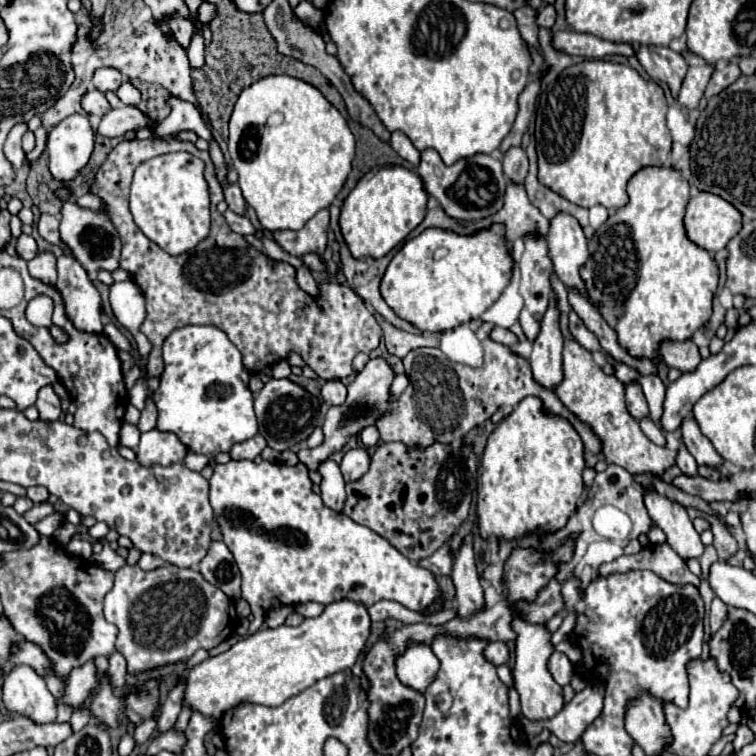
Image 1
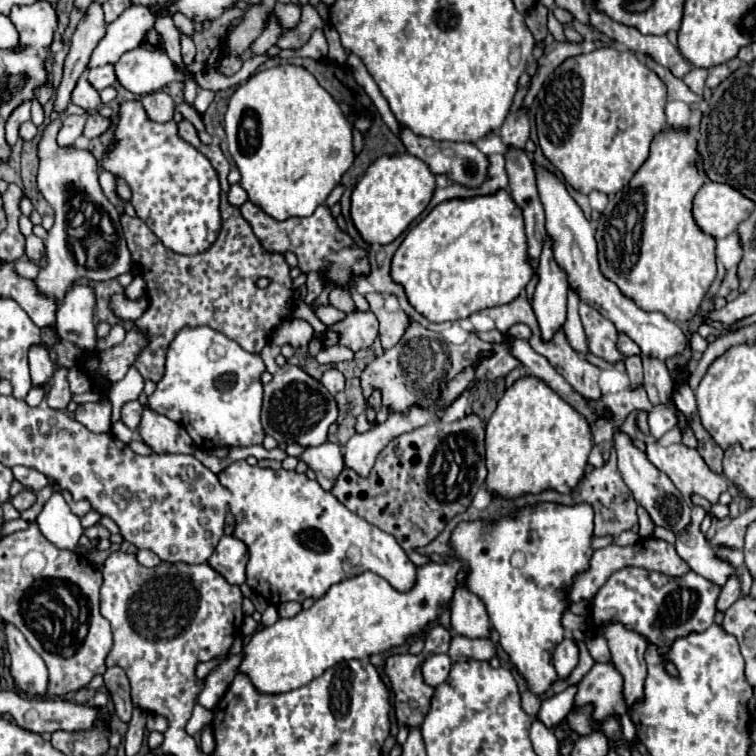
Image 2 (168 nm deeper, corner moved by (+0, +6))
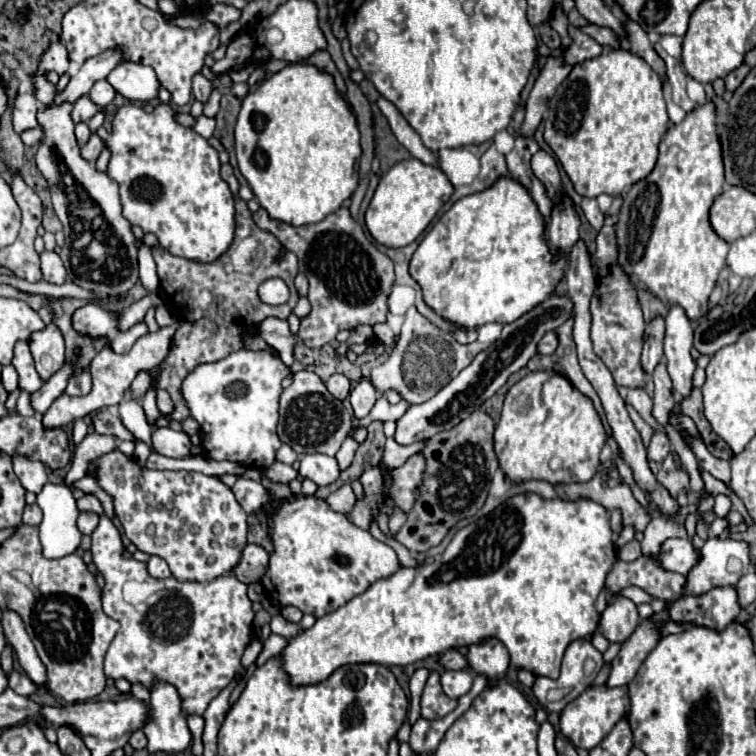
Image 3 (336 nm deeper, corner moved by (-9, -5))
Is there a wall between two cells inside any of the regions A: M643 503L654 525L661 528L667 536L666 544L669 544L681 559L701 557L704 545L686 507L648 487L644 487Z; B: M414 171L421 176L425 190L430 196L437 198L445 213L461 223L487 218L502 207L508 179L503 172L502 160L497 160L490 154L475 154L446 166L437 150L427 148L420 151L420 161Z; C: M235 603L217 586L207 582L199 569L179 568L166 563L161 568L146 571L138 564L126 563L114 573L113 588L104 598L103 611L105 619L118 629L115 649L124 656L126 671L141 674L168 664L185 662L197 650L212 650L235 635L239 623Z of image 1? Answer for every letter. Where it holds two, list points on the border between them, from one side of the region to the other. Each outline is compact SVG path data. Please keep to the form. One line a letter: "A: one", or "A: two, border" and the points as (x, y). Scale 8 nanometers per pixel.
A: one
B: one
C: one

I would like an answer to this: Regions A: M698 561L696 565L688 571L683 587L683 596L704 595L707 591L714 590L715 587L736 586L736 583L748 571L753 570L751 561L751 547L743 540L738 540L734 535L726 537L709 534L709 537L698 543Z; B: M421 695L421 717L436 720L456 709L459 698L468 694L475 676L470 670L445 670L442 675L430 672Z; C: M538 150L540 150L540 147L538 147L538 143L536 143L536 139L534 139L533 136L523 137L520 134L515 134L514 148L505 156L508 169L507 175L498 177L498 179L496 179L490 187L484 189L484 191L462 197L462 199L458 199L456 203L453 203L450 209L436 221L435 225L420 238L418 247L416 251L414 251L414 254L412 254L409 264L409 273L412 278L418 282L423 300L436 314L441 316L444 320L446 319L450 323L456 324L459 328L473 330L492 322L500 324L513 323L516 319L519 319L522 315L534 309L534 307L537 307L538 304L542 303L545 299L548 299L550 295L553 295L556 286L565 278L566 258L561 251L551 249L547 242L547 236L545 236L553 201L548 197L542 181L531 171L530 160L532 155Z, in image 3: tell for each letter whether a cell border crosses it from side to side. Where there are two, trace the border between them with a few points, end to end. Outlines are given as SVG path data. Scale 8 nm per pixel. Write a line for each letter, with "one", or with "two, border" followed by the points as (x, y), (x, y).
A: one
B: two, border (441, 675), (439, 682), (443, 692), (447, 696), (458, 700)
C: two, border (507, 175), (515, 178), (528, 191), (546, 222)

